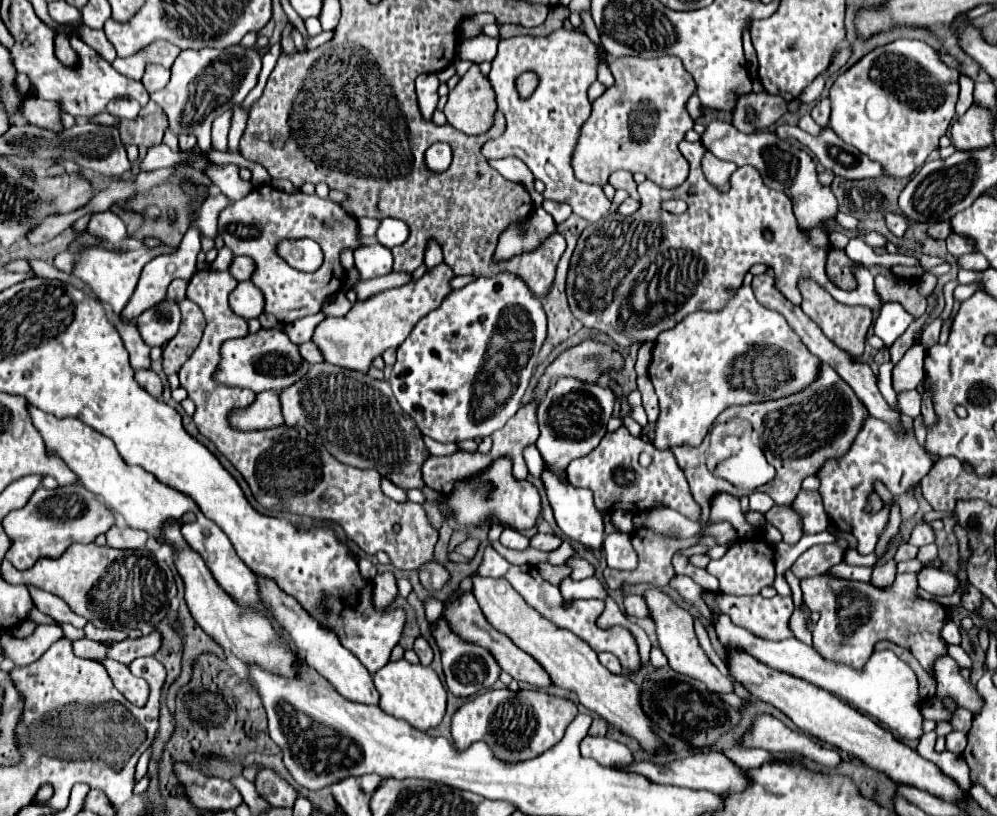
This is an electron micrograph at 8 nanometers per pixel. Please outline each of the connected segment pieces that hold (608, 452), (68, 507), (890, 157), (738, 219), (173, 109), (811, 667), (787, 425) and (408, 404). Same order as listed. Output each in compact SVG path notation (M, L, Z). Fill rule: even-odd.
M625 426L605 434L599 446L585 458L577 458L567 466L567 478L575 488L593 490L597 510L627 510L639 514L641 508L665 504L691 520L701 518L701 506L693 500L685 484L683 470L677 466L671 450L657 450L651 442L643 442L629 434Z
M79 482L59 486L57 490L39 488L21 510L9 512L1 522L9 540L13 542L13 546L9 546L5 554L5 560L9 560L17 570L27 570L37 558L57 558L73 542L93 542L95 536L105 534L105 530L109 530L113 522L113 512Z
M895 40L879 46L857 60L851 68L837 76L831 86L831 116L829 128L849 142L859 152L883 164L887 176L905 178L919 170L929 154L939 146L939 138L947 132L951 118L955 116L955 102L959 96L959 74L941 62L937 50L921 40Z
M683 140L679 150L691 164L687 186L661 190L646 179L637 186L641 198L637 212L631 216L609 214L583 230L571 256L567 276L569 306L583 326L609 334L613 342L621 346L655 340L659 332L673 328L695 310L719 310L725 306L729 298L727 290L739 288L749 268L761 262L775 270L775 284L793 304L801 304L799 280L813 278L843 304L869 306L871 310L883 306L867 268L857 270L859 286L855 292L845 292L829 282L825 274L825 258L831 248L827 234L813 230L811 244L809 238L797 230L789 198L783 192L767 188L753 166L737 168L731 176L729 192L719 194L709 186L701 170L703 144ZM671 199L685 200L687 212L675 216L663 210L663 202ZM765 228L773 232L773 240L763 238ZM619 270L627 270L627 274L619 278L617 284L617 276L621 276ZM647 284L659 284L657 296L647 290Z
M231 46L227 50L181 50L175 64L171 66L169 84L163 90L151 94L151 100L163 108L171 132L193 134L197 138L197 146L201 150L209 150L213 120L245 100L257 82L259 70L261 58L255 48Z
M719 616L715 624L717 638L721 646L741 646L747 654L753 654L753 658L759 658L759 662L765 662L767 666L773 666L775 670L785 670L787 674L793 674L795 678L807 680L831 694L837 694L841 700L849 702L853 708L857 708L863 714L869 714L877 722L885 724L889 730L899 732L907 740L921 738L921 698L917 694L917 678L915 672L899 660L891 650L873 652L869 662L863 666L863 670L853 670L849 666L833 664L825 658L821 658L813 646L807 646L795 638L787 638L781 642L769 642L761 640L749 630L735 626L727 616Z
M821 364L819 378L809 388L781 400L731 406L717 420L731 420L737 437L751 436L763 441L765 457L777 470L777 474L771 482L759 486L757 490L769 494L775 504L791 506L801 490L803 478L815 474L827 458L845 454L867 414L869 412L865 410L863 402L835 374L835 370L827 364Z
M515 274L481 276L467 286L453 290L437 310L417 322L409 338L397 348L397 362L391 372L391 386L399 406L415 420L417 428L439 442L459 442L467 438L491 436L503 428L521 406L523 394L537 366L539 350L545 342L547 320L541 300Z

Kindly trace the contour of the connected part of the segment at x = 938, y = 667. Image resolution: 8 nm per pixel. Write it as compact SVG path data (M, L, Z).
M941 656L935 660L935 680L937 680L937 698L951 696L959 706L969 708L973 714L981 710L981 696L975 690L973 682L963 680L959 666L951 656Z

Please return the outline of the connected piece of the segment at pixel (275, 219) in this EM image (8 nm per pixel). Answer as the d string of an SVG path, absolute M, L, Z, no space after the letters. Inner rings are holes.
M271 184L255 186L245 198L229 204L219 214L219 234L225 246L231 248L235 256L249 256L255 262L251 282L265 296L265 314L273 314L281 324L291 324L309 314L317 314L321 304L337 292L345 272L339 264L339 252L343 248L357 248L357 218L347 214L339 204L323 200L319 196L307 194L285 194ZM281 238L313 238L323 254L323 266L317 272L299 272L283 262L275 254L275 244Z

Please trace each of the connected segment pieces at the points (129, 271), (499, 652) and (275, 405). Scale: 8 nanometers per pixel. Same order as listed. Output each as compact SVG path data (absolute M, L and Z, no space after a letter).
M163 242L162 248L145 248L141 246L139 250L129 250L129 252L115 252L115 250L109 250L105 246L83 246L79 250L79 258L75 260L75 266L73 266L73 276L77 276L79 280L83 280L85 284L89 284L93 288L93 292L99 296L99 300L105 300L111 304L113 312L119 314L125 304L129 302L133 290L135 290L135 284L139 280L139 274L141 274L141 268L157 254L166 254L175 251L177 246L167 246Z
M467 592L467 594L463 594L459 600L455 600L455 602L445 610L445 616L447 616L451 628L457 630L457 634L459 634L461 638L465 638L467 642L475 642L475 644L487 648L487 650L495 656L495 660L499 662L501 670L507 672L507 674L511 674L517 682L527 682L527 684L537 686L537 688L547 688L547 686L553 684L551 678L549 678L549 674L545 674L545 668L543 668L533 656L529 656L527 652L523 652L509 636L505 636L505 634L501 634L499 630L493 630L493 626L489 626L487 618L483 616L483 612L481 612L481 608L479 608L479 604L477 604L477 600L475 600L473 594Z
M259 392L247 408L229 412L229 426L235 430L263 430L283 424L279 398L275 392Z

